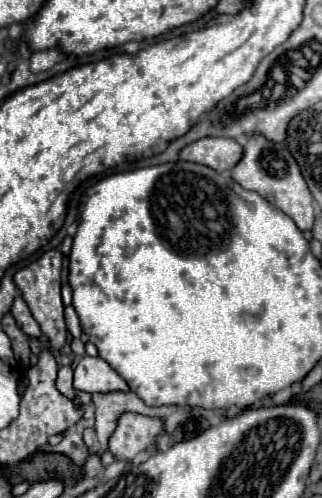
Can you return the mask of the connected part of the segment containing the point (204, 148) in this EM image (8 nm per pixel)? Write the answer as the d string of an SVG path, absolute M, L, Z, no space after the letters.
M203 138L185 146L179 156L181 160L205 164L217 172L227 172L243 158L243 146L233 138Z

